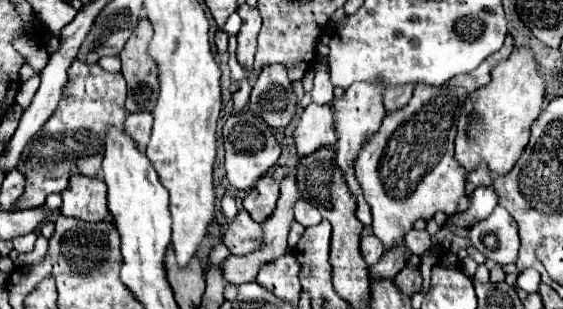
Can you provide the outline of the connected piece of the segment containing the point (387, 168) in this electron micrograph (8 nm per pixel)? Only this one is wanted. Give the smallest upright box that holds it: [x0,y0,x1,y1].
[354,34,514,252]

